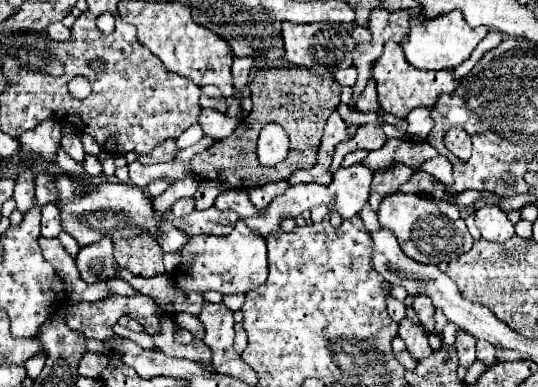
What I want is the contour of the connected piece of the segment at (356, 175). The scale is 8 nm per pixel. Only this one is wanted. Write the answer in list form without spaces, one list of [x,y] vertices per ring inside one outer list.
[[[355,163],[347,169],[339,169],[335,175],[333,175],[333,181],[329,185],[317,185],[317,183],[307,183],[307,185],[293,185],[289,187],[283,195],[277,195],[265,209],[261,209],[261,213],[245,219],[247,227],[251,227],[251,231],[259,233],[259,235],[269,235],[271,231],[277,231],[281,227],[281,221],[285,217],[299,217],[299,215],[309,215],[315,207],[331,207],[333,205],[333,211],[337,211],[343,219],[351,219],[353,215],[357,215],[357,211],[367,203],[369,199],[369,185],[371,185],[371,179],[373,179],[373,173],[371,169],[367,169],[365,165],[361,163]]]

